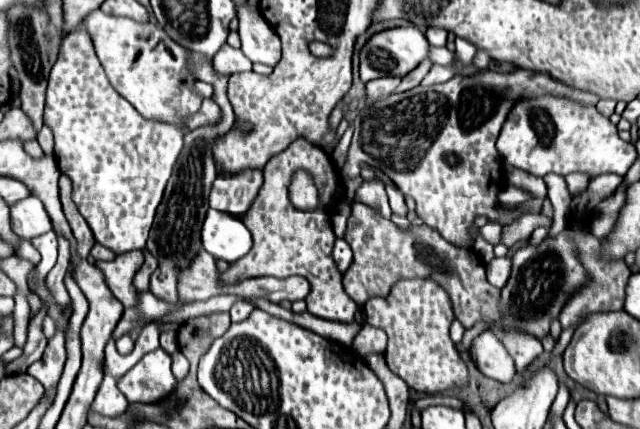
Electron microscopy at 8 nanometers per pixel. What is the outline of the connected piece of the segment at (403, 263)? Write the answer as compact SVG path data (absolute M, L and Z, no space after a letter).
M352 204L352 216L348 220L348 230L344 240L350 244L352 252L354 252L354 260L350 264L350 268L344 274L344 290L348 292L348 296L352 300L356 300L358 306L362 306L370 296L388 296L392 284L398 280L398 276L402 278L432 278L436 282L440 282L440 286L446 288L446 292L452 298L452 306L454 306L454 316L466 326L472 328L478 320L486 320L490 324L496 322L496 318L500 318L500 310L498 310L498 296L500 290L494 288L492 284L488 284L486 280L486 268L484 268L484 260L476 250L470 248L458 248L450 242L446 242L436 230L432 230L430 226L412 226L410 230L400 230L392 220L382 218L376 210L372 210L370 206L364 204Z

